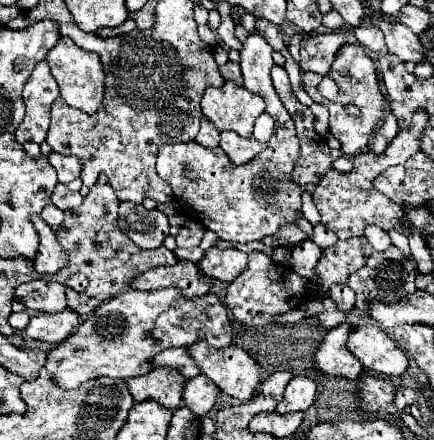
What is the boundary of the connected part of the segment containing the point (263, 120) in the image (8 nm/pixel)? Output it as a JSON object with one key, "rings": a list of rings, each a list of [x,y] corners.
{"rings":[[[260,115],[256,119],[256,125],[254,125],[254,133],[252,137],[260,143],[266,143],[274,133],[274,123],[272,123],[272,117],[270,115]]]}

